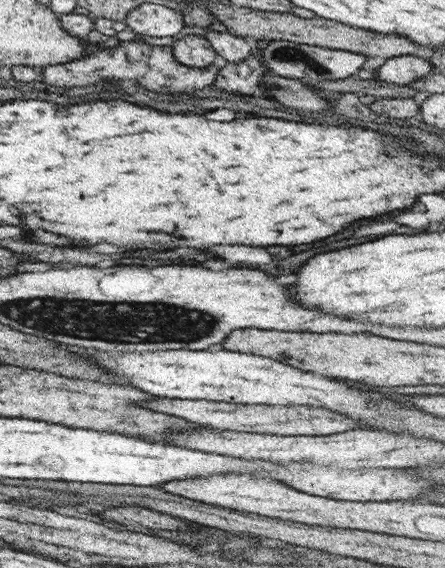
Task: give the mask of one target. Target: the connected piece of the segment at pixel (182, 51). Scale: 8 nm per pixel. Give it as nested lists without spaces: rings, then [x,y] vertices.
[[[182,33],[175,37],[172,54],[181,65],[199,69],[218,61],[211,44],[205,38],[190,33]]]

